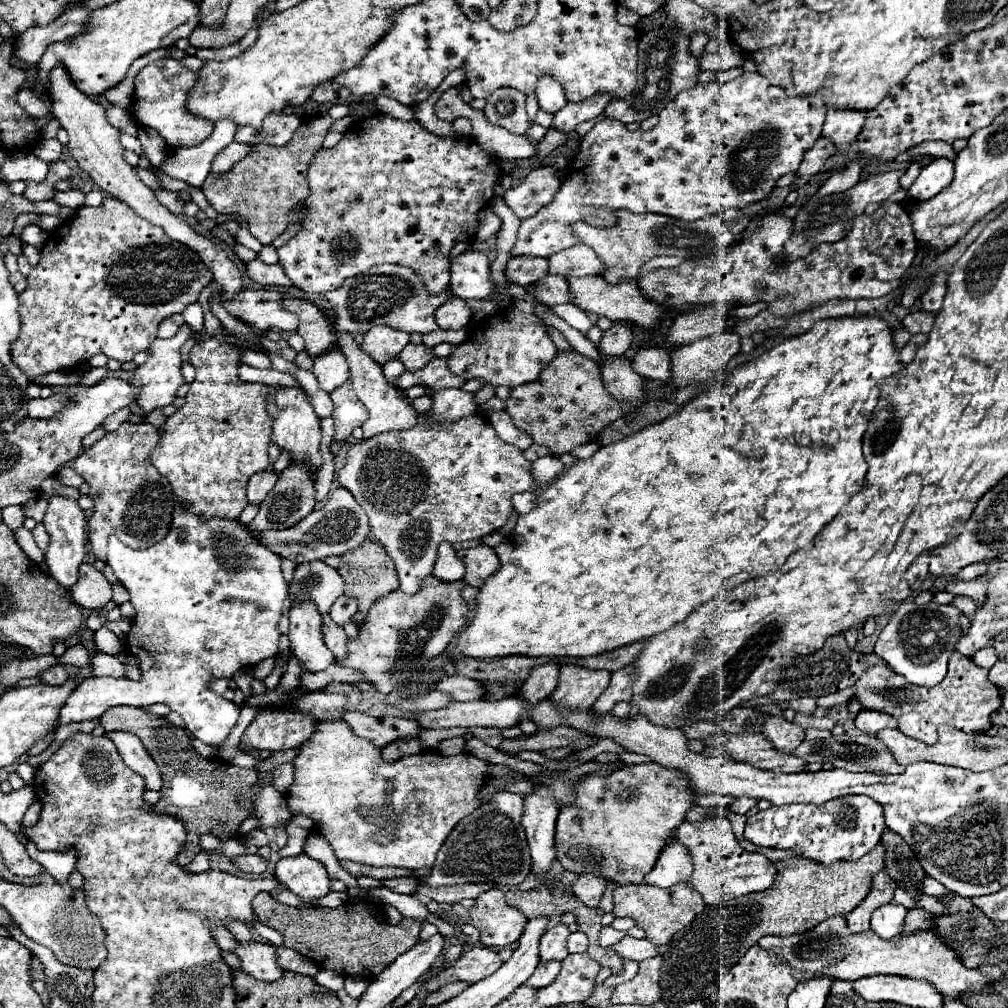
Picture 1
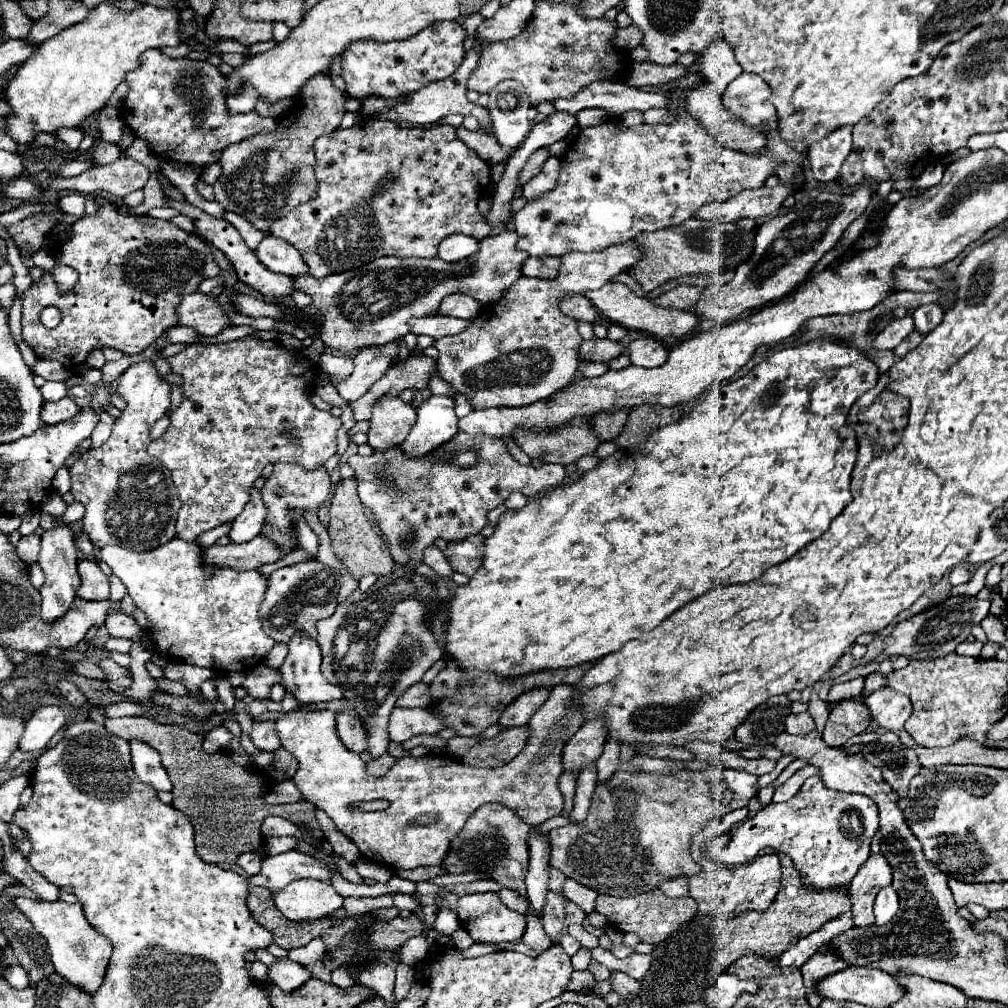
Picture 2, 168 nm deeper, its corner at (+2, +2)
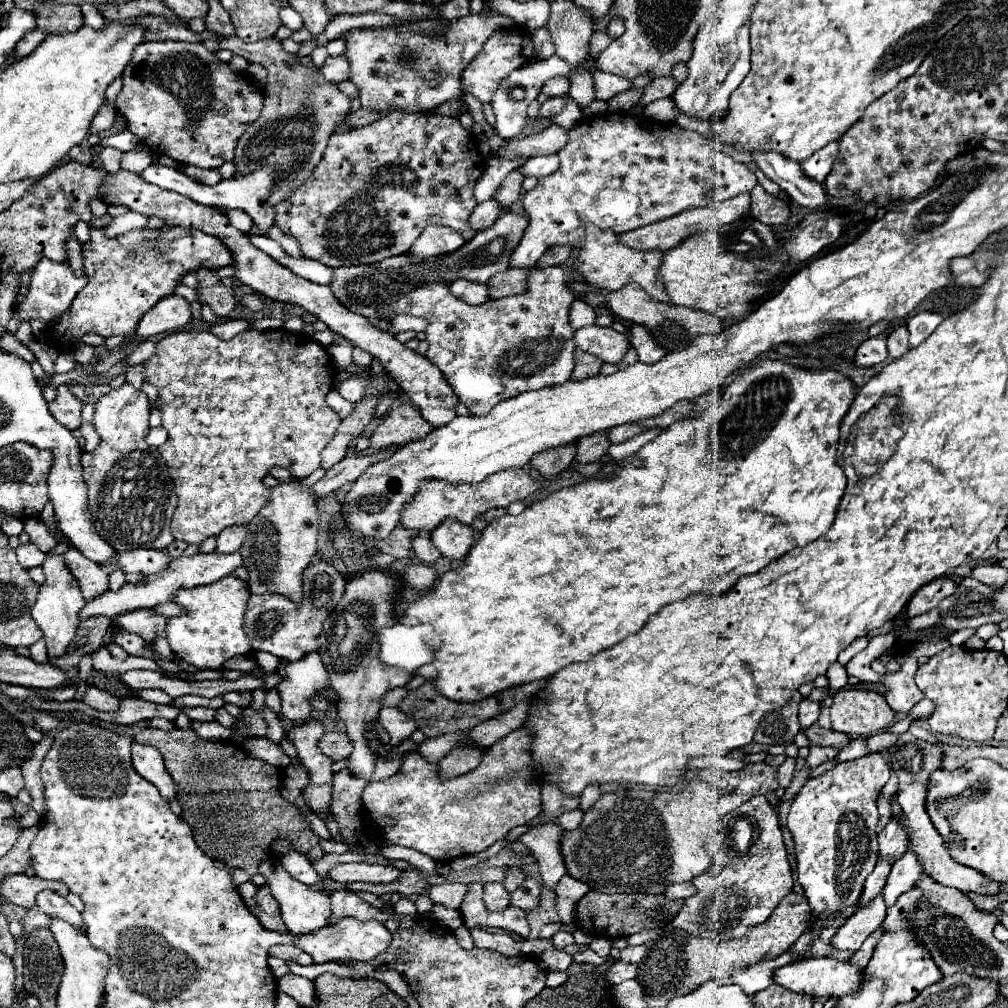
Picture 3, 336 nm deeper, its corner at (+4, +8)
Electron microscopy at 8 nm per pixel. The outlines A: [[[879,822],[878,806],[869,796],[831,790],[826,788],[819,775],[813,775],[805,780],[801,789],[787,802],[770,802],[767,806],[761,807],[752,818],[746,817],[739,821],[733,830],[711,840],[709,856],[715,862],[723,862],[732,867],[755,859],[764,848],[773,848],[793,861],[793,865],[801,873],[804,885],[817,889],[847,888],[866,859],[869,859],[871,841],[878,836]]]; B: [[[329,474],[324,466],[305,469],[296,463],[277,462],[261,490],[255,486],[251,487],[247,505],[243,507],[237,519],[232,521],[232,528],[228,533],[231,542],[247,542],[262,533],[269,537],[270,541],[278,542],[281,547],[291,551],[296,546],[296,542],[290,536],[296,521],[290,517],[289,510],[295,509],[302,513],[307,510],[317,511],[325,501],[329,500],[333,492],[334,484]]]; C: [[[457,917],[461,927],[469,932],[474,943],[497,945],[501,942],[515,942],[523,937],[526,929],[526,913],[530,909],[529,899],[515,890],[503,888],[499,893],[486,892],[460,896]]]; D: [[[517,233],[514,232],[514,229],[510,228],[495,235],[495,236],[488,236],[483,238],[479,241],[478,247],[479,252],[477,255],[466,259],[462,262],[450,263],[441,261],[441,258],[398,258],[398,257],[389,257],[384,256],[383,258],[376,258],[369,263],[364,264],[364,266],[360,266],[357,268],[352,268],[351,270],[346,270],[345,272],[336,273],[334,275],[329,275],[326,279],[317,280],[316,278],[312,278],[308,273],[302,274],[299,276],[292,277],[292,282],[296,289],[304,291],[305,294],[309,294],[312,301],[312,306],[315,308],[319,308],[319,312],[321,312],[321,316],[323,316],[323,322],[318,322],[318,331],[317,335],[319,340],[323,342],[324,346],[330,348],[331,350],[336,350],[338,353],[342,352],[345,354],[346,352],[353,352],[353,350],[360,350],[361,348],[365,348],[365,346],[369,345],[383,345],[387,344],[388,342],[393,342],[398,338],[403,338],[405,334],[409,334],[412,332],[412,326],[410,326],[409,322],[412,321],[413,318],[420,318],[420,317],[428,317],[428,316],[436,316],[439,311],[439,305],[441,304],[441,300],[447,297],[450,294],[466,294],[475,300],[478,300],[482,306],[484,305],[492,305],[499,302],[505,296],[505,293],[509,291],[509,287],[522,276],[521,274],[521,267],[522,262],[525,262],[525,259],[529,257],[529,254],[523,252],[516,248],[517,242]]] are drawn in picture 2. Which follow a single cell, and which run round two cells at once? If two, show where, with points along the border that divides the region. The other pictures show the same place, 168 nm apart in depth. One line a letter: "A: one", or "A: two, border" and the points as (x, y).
A: one
B: two, border (261, 490), (262, 502), (267, 510), (261, 532)
C: two, border (498, 893), (498, 898), (504, 905), (525, 915)
D: one

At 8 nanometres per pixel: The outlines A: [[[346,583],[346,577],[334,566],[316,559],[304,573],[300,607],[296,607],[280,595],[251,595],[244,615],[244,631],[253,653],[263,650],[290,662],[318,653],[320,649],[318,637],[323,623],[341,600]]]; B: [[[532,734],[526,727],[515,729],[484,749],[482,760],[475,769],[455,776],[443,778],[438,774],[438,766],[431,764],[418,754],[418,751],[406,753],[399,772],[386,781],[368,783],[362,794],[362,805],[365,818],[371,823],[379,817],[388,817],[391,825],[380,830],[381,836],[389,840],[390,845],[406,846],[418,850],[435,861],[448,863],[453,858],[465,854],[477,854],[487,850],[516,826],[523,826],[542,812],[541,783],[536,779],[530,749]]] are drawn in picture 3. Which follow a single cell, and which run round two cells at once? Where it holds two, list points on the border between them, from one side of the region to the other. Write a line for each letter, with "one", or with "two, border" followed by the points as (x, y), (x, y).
A: one
B: one

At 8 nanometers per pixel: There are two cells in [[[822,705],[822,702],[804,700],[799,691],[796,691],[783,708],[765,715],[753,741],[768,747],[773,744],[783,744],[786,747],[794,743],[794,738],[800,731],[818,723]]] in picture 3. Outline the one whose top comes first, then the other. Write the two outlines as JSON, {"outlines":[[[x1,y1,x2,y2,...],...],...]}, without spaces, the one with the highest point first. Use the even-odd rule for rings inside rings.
{"outlines":[[[796,691,791,701,788,701,783,708,765,715,765,719,755,732,753,741,768,747,773,744,783,744,786,747,794,743,795,736,802,731,798,718,799,704,802,700,803,696]],[[802,700,799,704,799,723,802,731,810,728,811,725,818,723,820,717,822,702,813,702,813,700]]]}

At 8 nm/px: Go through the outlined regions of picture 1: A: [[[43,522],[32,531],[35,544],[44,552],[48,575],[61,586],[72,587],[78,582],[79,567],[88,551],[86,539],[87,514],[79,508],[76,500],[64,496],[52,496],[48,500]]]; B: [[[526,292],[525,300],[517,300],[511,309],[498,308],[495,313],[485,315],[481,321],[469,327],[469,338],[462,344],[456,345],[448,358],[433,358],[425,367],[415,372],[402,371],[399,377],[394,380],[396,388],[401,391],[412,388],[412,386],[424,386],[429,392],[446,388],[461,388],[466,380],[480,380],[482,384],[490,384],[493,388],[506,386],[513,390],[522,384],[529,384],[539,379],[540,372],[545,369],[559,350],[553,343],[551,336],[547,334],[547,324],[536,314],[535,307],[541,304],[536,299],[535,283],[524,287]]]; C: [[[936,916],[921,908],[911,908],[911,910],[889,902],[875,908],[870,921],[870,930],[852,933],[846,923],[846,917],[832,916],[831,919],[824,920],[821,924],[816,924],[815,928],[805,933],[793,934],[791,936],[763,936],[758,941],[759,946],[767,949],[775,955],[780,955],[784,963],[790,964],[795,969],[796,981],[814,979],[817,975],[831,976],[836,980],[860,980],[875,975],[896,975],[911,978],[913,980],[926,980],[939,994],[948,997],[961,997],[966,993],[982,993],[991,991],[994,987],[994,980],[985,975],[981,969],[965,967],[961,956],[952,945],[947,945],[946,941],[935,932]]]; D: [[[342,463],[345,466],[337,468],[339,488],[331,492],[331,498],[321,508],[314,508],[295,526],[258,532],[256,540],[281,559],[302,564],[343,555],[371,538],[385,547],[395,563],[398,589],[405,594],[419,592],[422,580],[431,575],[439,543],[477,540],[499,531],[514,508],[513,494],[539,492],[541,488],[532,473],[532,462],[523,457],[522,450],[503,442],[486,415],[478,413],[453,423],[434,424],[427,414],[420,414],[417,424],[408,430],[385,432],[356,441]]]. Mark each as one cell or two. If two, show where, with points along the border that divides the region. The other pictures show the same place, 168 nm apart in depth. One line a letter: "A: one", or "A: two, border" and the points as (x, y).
A: two, border (42, 523), (49, 538), (44, 553)
B: two, border (446, 358), (446, 366), (465, 380)
C: two, border (907, 909), (904, 915), (902, 930), (893, 938), (883, 939), (870, 930)
D: two, border (339, 485), (342, 485), (353, 496), (363, 510), (371, 537)

